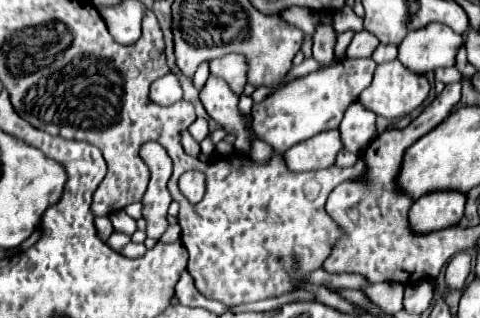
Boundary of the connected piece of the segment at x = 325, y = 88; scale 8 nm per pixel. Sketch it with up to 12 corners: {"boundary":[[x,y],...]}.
{"boundary":[[343,59],[253,105],[275,151],[337,129],[371,85],[373,59]]}

